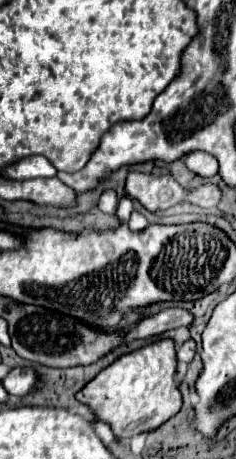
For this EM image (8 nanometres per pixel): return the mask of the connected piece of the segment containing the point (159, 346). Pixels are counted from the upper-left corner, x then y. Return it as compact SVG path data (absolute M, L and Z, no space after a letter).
M162 338L142 346L140 350L116 358L76 394L76 400L90 406L96 418L108 422L114 436L124 442L130 440L134 434L158 428L180 410L182 394L176 382L176 368L176 342L170 338Z

